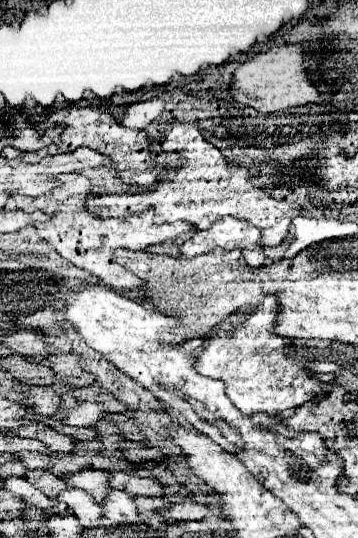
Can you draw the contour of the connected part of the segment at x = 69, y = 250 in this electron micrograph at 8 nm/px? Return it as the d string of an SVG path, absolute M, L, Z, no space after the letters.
M87 209L69 213L69 215L55 215L45 223L35 223L35 227L39 229L39 235L43 239L47 239L53 249L65 257L67 261L71 261L75 267L81 267L85 271L89 271L91 275L99 277L105 285L115 287L115 289L141 289L143 281L129 273L125 267L121 267L113 253L123 247L123 249L147 249L149 245L161 243L165 239L171 239L175 235L183 235L187 231L193 229L193 225L179 221L179 223L155 223L153 219L153 209L147 209L139 215L131 215L131 217L111 217L111 219L101 219L91 215Z

